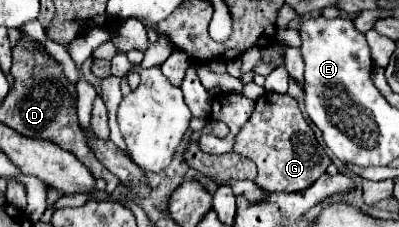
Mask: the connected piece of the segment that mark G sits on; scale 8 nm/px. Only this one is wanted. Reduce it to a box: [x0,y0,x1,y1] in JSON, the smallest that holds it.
[234,92,330,192]

